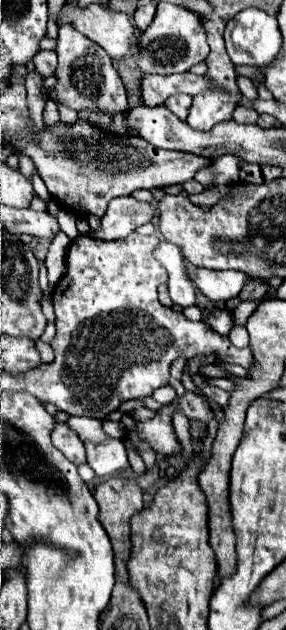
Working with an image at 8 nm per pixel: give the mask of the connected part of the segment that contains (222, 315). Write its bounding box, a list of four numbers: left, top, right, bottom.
[207,308,233,336]

